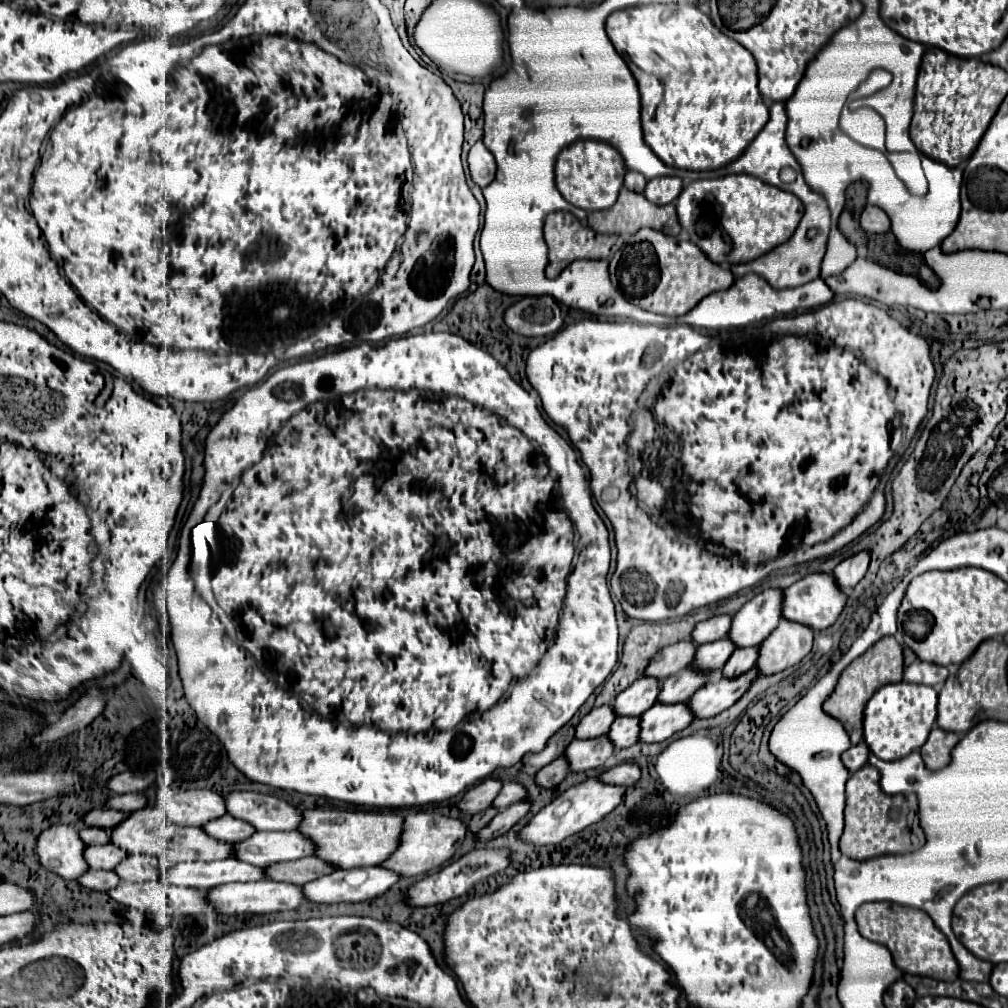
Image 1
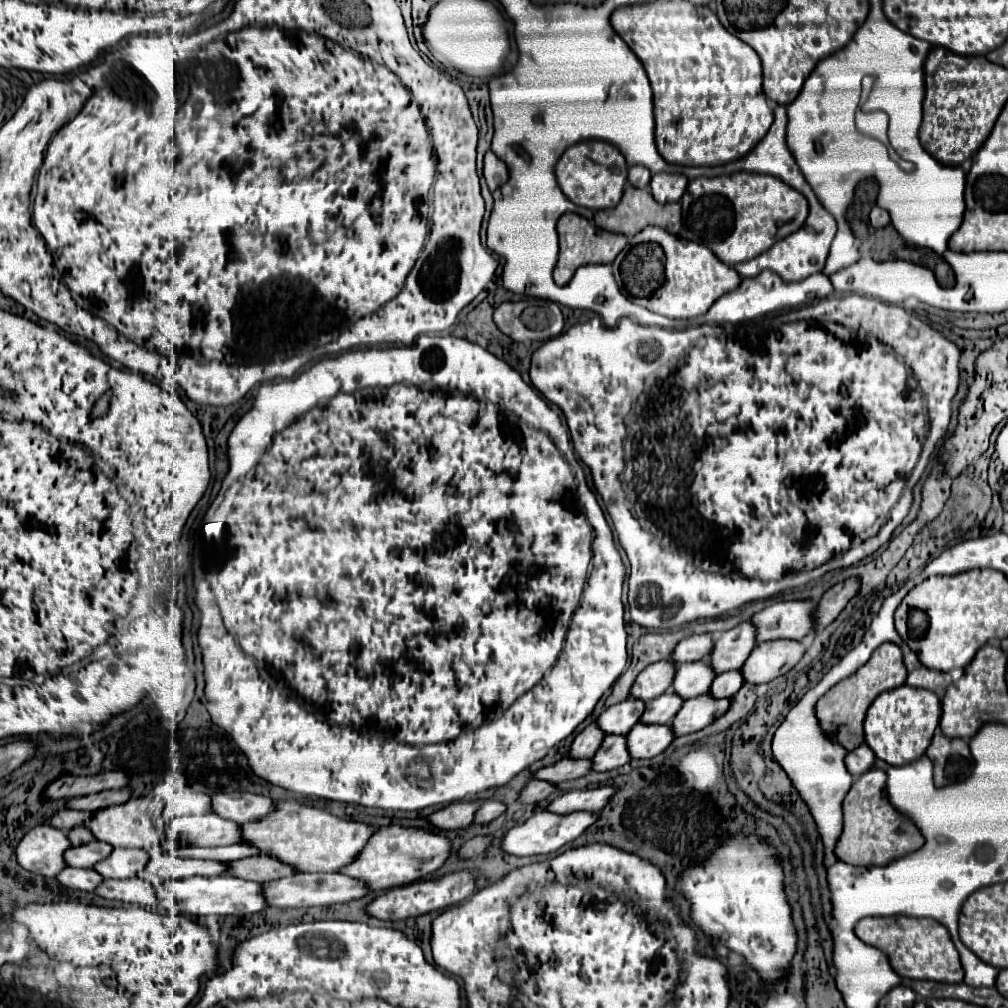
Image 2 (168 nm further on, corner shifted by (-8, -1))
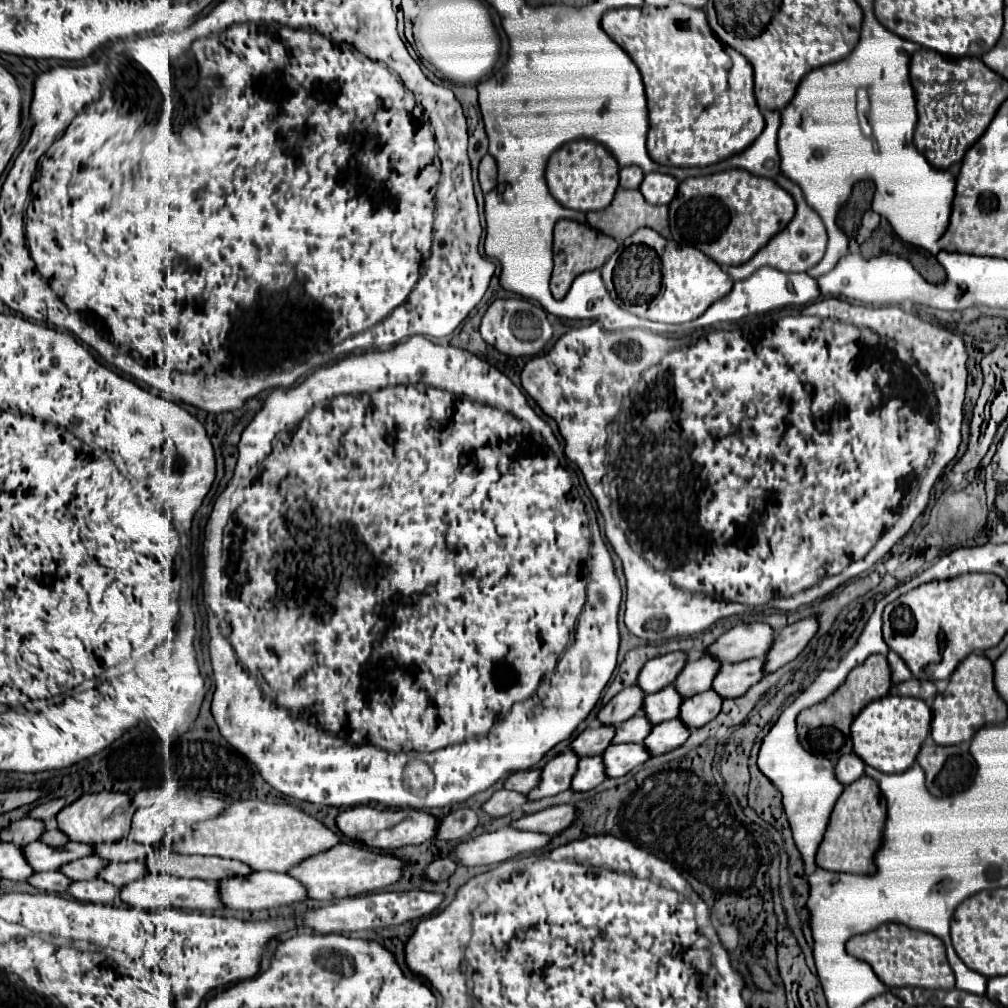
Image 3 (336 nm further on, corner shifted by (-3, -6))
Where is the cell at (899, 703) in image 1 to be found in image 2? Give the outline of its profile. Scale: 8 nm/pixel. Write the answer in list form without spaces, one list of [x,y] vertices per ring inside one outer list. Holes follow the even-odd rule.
[[[903,684],[901,688],[879,694],[865,716],[865,744],[875,752],[877,758],[891,766],[903,766],[921,758],[931,744],[933,732],[939,726],[941,702],[931,690],[913,688]]]

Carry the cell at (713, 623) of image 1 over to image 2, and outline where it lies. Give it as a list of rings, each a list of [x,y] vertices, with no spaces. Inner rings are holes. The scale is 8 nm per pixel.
[[[711,634],[689,636],[689,638],[683,638],[677,644],[677,650],[673,650],[671,660],[675,664],[697,662],[697,660],[705,660],[707,654],[711,654],[711,650],[713,650],[713,638],[711,638]]]

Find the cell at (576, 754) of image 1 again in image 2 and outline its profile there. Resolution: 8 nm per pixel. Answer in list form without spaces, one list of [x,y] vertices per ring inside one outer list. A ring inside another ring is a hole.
[[[563,758],[551,766],[543,766],[537,772],[533,772],[533,778],[545,780],[545,782],[565,782],[565,780],[575,780],[591,772],[591,760],[571,760]]]

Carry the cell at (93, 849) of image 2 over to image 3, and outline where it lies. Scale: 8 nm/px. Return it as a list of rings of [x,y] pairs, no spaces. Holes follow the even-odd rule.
[[[34,841],[24,847],[24,853],[28,855],[28,863],[32,863],[34,871],[58,871],[70,861],[94,855],[94,847],[74,841],[68,841],[64,847],[50,847],[42,841]]]

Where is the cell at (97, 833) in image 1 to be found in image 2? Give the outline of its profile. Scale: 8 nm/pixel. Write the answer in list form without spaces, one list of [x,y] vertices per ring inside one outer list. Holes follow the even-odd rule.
[[[75,826],[75,828],[69,830],[71,846],[81,846],[81,844],[87,844],[91,840],[93,840],[93,836],[91,836],[91,832],[85,826]]]

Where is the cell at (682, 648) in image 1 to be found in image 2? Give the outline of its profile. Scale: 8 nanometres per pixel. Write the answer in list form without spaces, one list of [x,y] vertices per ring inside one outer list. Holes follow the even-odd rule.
[[[671,660],[655,662],[653,666],[647,666],[637,676],[637,680],[633,682],[633,690],[631,690],[629,696],[633,700],[649,702],[649,700],[665,694],[671,688],[673,676],[675,676],[675,664]]]

